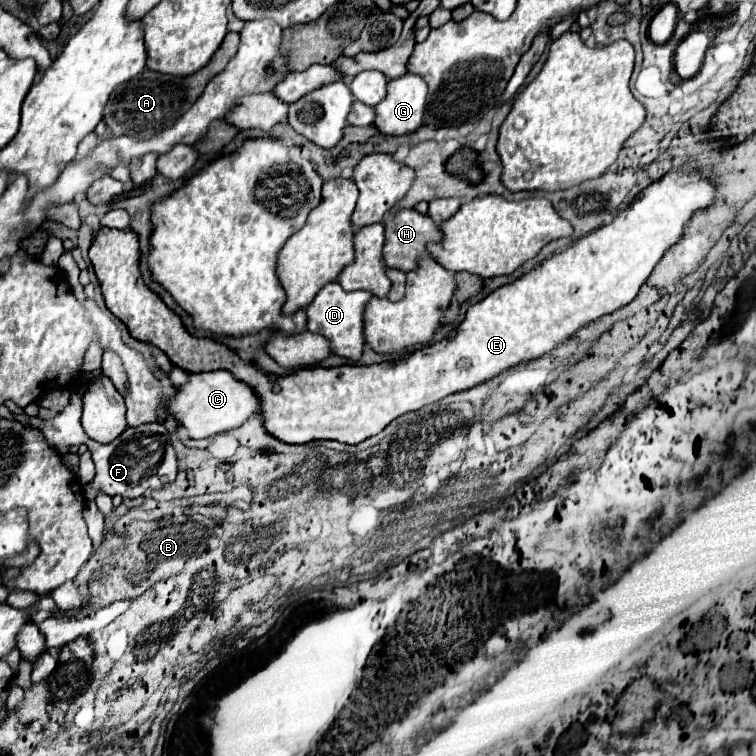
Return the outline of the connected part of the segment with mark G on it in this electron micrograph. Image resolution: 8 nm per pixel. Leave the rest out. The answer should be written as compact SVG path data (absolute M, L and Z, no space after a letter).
M406 73L388 81L388 95L374 107L374 125L384 135L410 135L424 125L428 85L422 77Z

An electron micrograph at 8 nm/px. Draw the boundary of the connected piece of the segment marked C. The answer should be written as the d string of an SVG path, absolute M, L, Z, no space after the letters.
M218 369L190 375L190 381L182 385L170 399L168 409L180 421L180 425L190 431L192 439L208 439L230 429L238 429L252 415L260 413L260 399L248 383L238 381L226 369Z

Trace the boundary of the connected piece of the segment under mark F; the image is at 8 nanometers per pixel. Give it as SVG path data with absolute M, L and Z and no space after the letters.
M144 423L140 427L128 427L112 443L102 445L96 441L88 441L86 445L96 465L94 479L84 485L88 501L94 501L98 493L106 493L110 497L122 495L124 499L138 499L146 491L162 489L178 475L178 457L172 447L170 433L162 423Z

